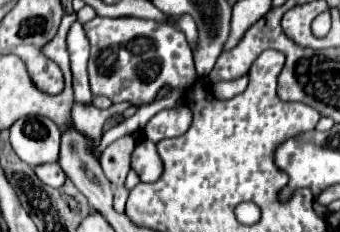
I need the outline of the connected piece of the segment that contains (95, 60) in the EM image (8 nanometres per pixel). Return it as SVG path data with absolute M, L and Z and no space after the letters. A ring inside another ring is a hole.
M95 17L83 25L91 43L89 83L93 97L105 95L113 103L129 101L131 105L147 105L157 99L163 87L181 87L195 79L193 55L185 35L171 23L135 19L135 17Z

